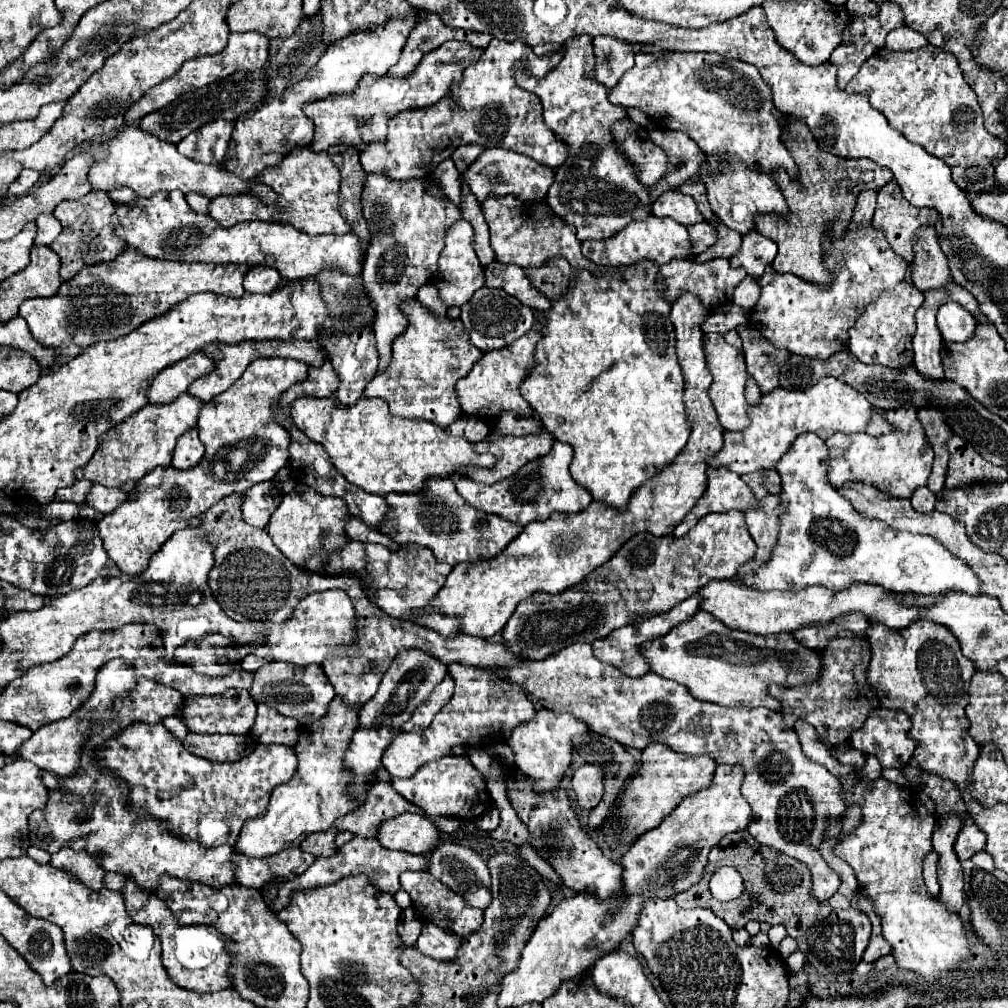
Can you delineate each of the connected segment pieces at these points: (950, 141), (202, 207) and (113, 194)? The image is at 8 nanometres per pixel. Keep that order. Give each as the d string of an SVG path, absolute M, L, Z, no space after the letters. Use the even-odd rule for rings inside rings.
M933 45L903 53L879 49L863 63L845 91L867 95L871 107L879 109L893 129L943 159L953 171L953 181L963 191L985 193L993 189L991 163L997 157L1005 157L1005 145L985 129L977 97L965 83L957 57L951 53Z
M191 193L191 195L187 195L187 203L189 203L197 213L207 215L207 211L209 211L209 199L207 199L207 197L203 197L203 195Z
M113 187L107 191L107 197L115 205L135 205L135 199L137 199L133 189L129 189L129 187Z

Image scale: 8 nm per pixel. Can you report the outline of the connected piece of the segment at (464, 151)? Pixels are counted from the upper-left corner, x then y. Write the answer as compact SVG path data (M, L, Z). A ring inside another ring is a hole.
M461 145L461 147L457 147L453 151L451 159L455 161L455 165L457 165L459 171L465 171L469 167L469 163L473 163L479 157L481 151L483 151L481 145Z

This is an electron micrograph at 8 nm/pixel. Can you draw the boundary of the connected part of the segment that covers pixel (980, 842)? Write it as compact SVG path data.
M965 823L963 829L959 831L959 837L955 841L955 853L961 861L971 859L977 851L985 847L985 833L977 829L975 823Z

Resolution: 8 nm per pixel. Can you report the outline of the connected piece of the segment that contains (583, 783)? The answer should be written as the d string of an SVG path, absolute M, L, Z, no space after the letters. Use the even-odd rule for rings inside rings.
M583 765L571 779L575 801L581 809L593 809L603 795L603 771L597 765Z

